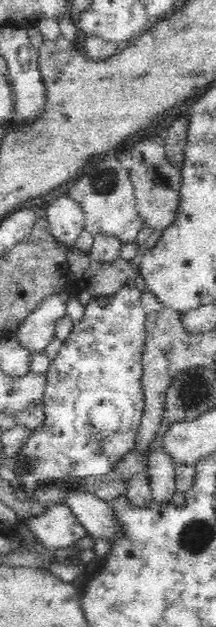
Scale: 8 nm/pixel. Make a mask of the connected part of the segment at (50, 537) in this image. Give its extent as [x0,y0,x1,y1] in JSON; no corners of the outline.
[25,503,88,548]

